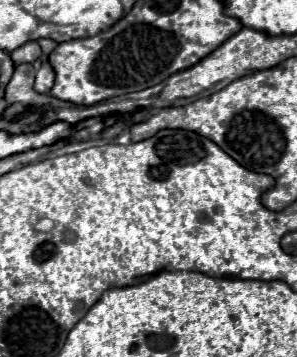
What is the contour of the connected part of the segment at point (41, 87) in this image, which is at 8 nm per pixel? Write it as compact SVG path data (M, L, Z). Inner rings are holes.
M45 60L41 64L41 68L37 70L37 76L35 76L35 92L39 94L49 94L49 90L53 88L53 80L55 80L55 72L51 68L51 64Z

